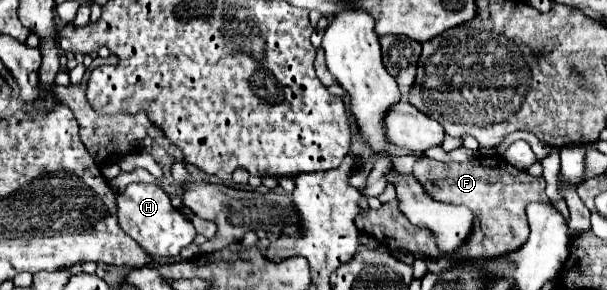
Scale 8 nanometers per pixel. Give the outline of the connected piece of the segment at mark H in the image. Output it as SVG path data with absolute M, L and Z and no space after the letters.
M129 184L115 198L119 226L129 234L139 246L143 246L151 256L179 256L183 246L189 246L195 238L195 228L189 220L183 218L179 210L175 210L169 202L169 196L157 184Z

